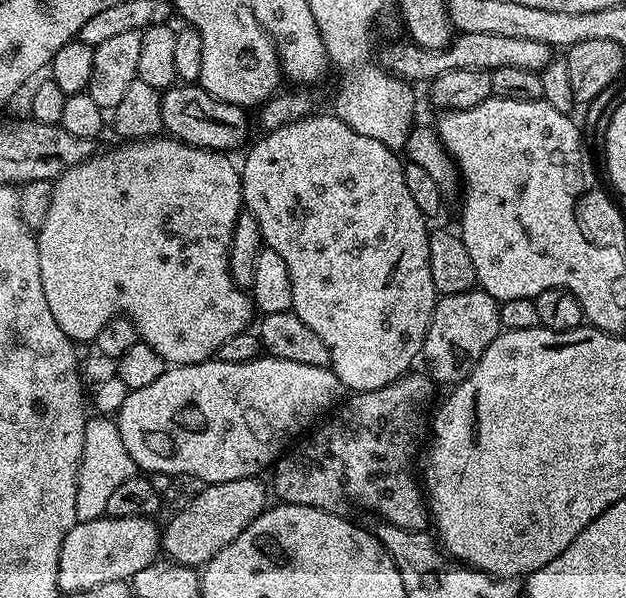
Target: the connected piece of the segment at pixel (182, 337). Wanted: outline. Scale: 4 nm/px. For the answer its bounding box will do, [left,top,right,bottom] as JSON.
[35,136,255,366]

